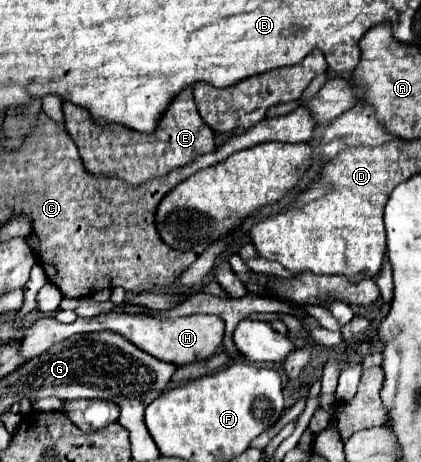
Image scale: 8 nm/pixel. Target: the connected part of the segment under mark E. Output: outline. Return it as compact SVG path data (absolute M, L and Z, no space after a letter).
M192 88L182 90L174 98L174 102L168 106L164 116L160 118L156 132L152 132L152 134L140 134L140 132L134 132L120 124L100 126L92 120L92 116L84 108L74 106L70 102L64 102L64 118L66 118L66 132L78 146L80 156L84 160L84 168L90 174L116 176L132 188L140 186L152 178L166 176L174 168L186 166L190 162L194 162L198 156L210 154L216 150L214 132L200 118L198 108L194 104Z

